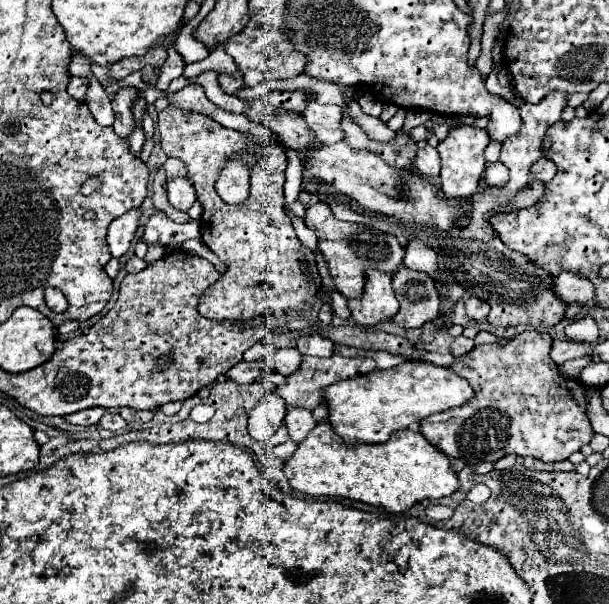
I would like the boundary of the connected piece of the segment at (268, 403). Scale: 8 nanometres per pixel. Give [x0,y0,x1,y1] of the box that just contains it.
[248,392,286,442]

